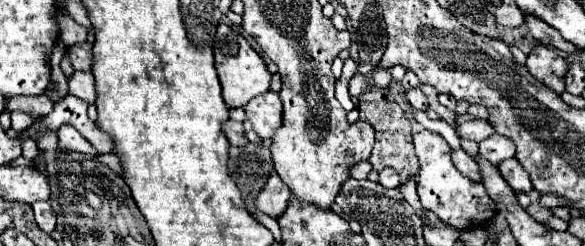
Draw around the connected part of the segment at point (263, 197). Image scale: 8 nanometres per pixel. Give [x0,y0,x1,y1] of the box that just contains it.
[255,170,291,218]

